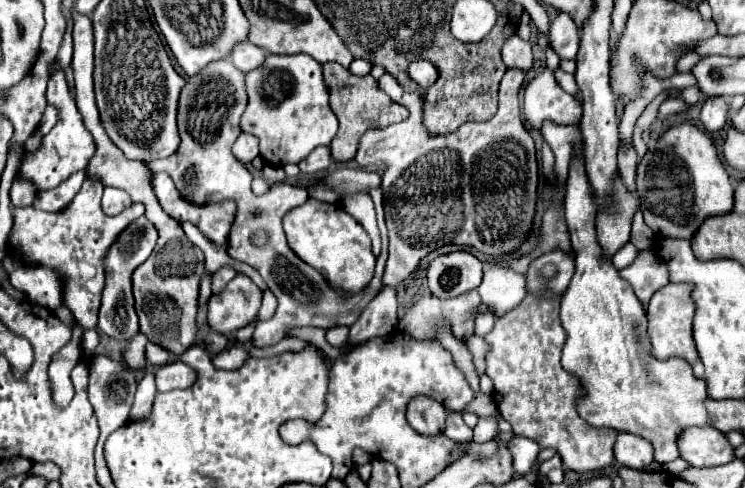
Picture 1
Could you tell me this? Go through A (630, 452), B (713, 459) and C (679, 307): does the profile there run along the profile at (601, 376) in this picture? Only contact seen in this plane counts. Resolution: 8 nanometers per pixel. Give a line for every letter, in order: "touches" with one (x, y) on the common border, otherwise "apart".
A: touches (643, 438)
B: touches (680, 434)
C: touches (668, 356)

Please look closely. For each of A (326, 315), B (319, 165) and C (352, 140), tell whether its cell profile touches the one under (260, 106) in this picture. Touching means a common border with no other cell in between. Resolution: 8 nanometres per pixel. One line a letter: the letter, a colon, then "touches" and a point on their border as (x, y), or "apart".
A: touches (246, 103)
B: touches (311, 151)
C: touches (329, 105)

